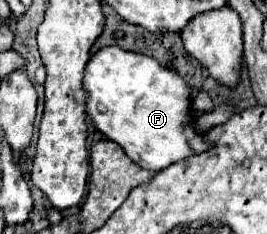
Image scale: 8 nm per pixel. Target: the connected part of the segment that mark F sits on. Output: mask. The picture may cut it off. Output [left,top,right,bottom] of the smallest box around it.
[83,45,209,173]

